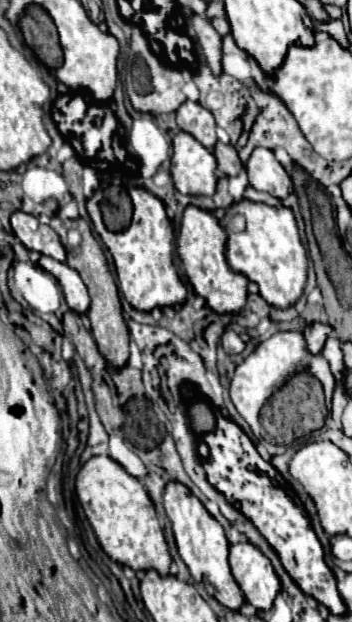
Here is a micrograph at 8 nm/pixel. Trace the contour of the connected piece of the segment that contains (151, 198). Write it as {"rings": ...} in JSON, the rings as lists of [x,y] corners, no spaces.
{"rings":[[[131,187],[129,195],[135,211],[131,217],[131,225],[119,233],[113,233],[105,227],[99,207],[98,190],[94,191],[86,203],[94,231],[113,255],[121,293],[137,311],[153,311],[155,307],[179,309],[187,299],[187,289],[181,283],[179,273],[173,265],[173,227],[165,215],[165,207],[155,195],[149,195],[149,191],[145,189]]]}

